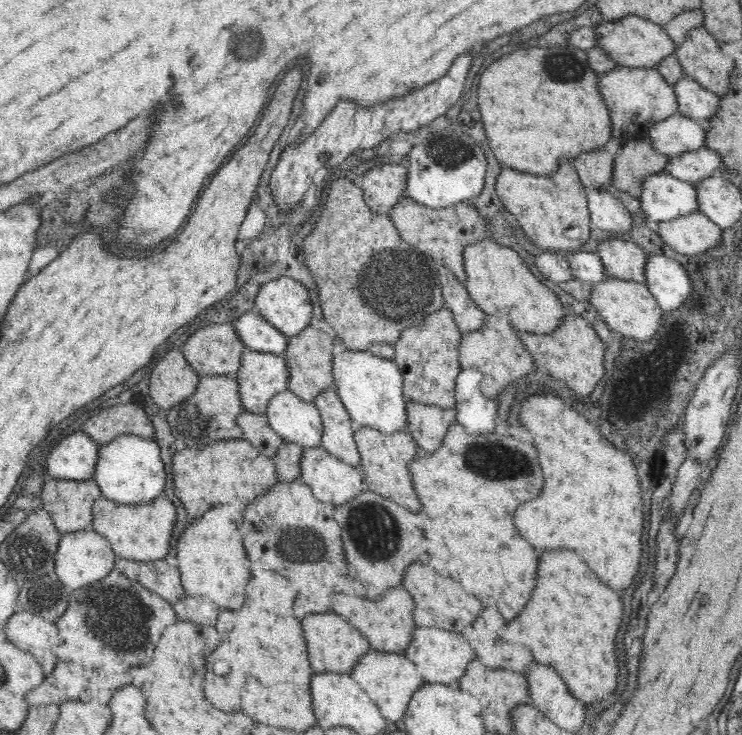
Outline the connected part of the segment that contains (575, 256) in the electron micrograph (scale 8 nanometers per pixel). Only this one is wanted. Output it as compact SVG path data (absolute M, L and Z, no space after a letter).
M570 251L564 254L568 265L570 265L570 269L572 269L572 274L576 279L596 284L596 282L602 282L602 280L608 280L608 278L612 277L606 271L602 259L600 259L600 256L596 252L575 253L575 251Z

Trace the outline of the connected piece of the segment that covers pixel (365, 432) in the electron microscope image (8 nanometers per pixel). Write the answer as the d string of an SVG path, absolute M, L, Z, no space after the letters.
M356 427L354 439L358 454L361 457L360 471L364 477L364 486L384 498L402 504L410 512L420 512L420 500L414 492L410 478L409 465L421 452L416 441L407 433L382 433L371 427Z

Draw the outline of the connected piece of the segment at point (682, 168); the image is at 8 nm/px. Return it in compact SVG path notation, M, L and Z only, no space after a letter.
M705 148L670 157L664 170L678 180L694 185L700 180L718 174L720 166L722 166L722 159L718 152L711 152Z

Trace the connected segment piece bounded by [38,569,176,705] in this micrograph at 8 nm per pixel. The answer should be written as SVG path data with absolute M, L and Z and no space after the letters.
M112 569L99 581L69 591L68 597L64 614L54 623L58 630L38 630L38 634L56 636L50 644L52 653L60 661L72 661L83 669L88 681L84 696L100 705L108 704L114 690L132 682L128 678L132 666L152 662L156 643L164 628L176 622L176 612L167 600L130 581L118 569Z

